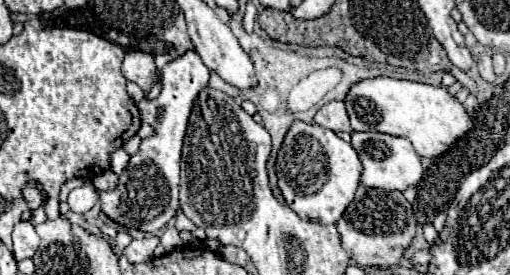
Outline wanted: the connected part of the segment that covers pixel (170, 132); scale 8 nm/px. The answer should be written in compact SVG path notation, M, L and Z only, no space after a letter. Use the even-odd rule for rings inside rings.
M187 51L179 59L161 69L161 93L153 101L139 101L141 121L153 127L153 135L143 139L139 151L129 155L127 169L119 175L119 183L111 191L95 189L99 195L101 211L117 225L139 231L159 231L159 215L175 215L179 209L179 165L181 147L187 129L187 119L195 97L209 81L209 69L203 65L195 51Z

